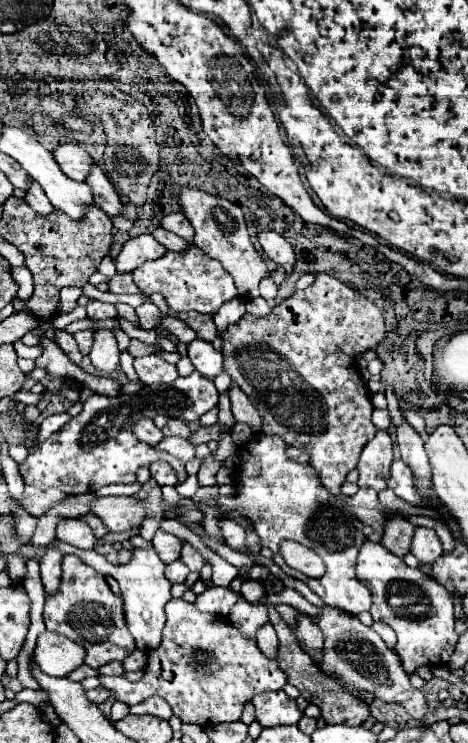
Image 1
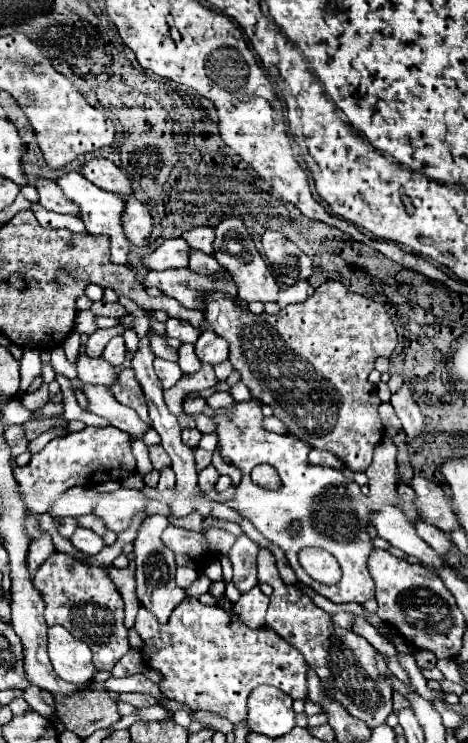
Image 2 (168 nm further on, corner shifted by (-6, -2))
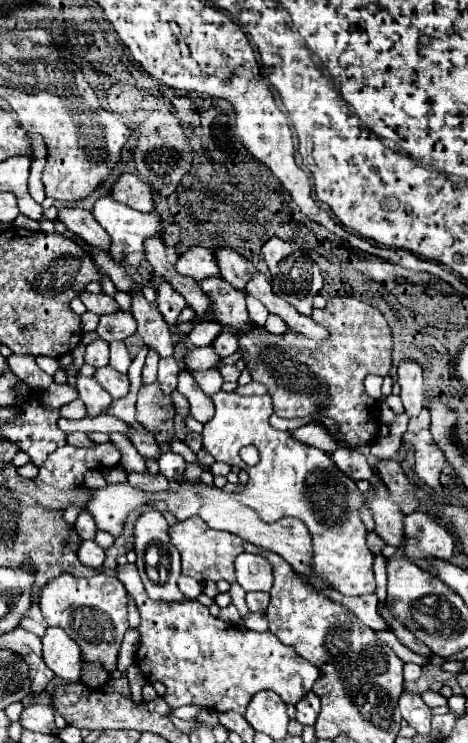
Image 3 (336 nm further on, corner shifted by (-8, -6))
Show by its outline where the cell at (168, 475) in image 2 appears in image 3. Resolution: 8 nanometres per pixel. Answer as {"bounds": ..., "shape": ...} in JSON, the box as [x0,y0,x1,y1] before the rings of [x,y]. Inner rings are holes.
{"bounds":[158,452,186,492],"shape":[[[166,452],[166,454],[162,454],[162,458],[158,460],[158,464],[160,464],[160,472],[166,476],[166,480],[170,480],[170,492],[176,492],[178,490],[178,484],[176,482],[172,482],[178,474],[182,474],[182,470],[186,468],[186,462],[184,462],[184,458],[182,456],[178,456],[178,454],[174,454],[174,452]]]}

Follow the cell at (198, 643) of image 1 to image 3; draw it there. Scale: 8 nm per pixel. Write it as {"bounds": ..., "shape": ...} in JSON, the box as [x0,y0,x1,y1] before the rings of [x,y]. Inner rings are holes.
{"bounds":[116,564,318,716],"shape":[[[136,564],[118,566],[116,576],[132,594],[142,618],[136,664],[146,680],[160,680],[166,686],[164,700],[172,710],[178,706],[202,706],[244,716],[250,698],[260,690],[274,688],[286,704],[298,704],[312,690],[318,678],[314,664],[274,638],[270,630],[244,632],[236,624],[212,618],[208,608],[198,602],[150,602]]]}

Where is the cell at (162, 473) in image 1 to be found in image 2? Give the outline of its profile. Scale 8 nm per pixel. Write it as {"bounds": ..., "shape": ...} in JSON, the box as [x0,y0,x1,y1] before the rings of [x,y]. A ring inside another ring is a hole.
{"bounds":[148,446,170,470],"shape":[[[150,446],[150,448],[148,448],[148,452],[150,452],[152,466],[154,466],[156,470],[162,470],[162,468],[170,466],[170,458],[168,458],[168,454],[164,452],[164,448],[162,448],[162,446]]]}

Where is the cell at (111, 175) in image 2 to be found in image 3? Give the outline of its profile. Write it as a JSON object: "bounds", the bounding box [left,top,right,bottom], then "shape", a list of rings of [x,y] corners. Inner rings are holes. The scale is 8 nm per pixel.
{"bounds":[110,174,154,212],"shape":[[[122,174],[116,180],[116,184],[112,186],[110,196],[116,202],[126,204],[126,206],[130,206],[134,210],[140,210],[140,212],[152,212],[154,210],[150,184],[144,182],[138,176],[134,176],[134,174]]]}

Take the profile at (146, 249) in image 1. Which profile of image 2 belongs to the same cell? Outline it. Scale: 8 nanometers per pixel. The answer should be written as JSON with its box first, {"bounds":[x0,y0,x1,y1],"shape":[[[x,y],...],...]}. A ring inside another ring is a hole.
{"bounds":[142,238,190,270],"shape":[[[182,238],[164,240],[154,252],[142,258],[144,266],[150,270],[168,270],[168,268],[188,268],[190,246]]]}

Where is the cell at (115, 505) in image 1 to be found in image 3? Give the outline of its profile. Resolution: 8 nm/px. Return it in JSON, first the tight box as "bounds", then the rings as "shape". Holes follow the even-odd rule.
{"bounds":[88,484,150,536],"shape":[[[108,484],[106,488],[94,490],[94,498],[88,504],[88,512],[94,514],[98,530],[106,530],[112,536],[120,536],[126,516],[150,502],[150,494],[126,484]]]}

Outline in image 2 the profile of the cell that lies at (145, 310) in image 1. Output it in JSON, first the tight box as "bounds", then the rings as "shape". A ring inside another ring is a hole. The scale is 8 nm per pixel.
{"bounds":[166,318,202,344],"shape":[[[170,318],[166,322],[166,332],[170,338],[176,338],[180,342],[190,342],[190,344],[194,344],[196,338],[202,334],[202,330],[198,326],[192,326],[190,322],[182,322],[176,318]]]}

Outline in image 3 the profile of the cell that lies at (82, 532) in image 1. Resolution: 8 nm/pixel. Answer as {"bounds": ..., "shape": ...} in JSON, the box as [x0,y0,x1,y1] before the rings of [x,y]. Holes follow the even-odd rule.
{"bounds":[78,540,104,568],"shape":[[[82,540],[78,548],[78,558],[90,568],[98,568],[104,562],[104,550],[94,540]]]}

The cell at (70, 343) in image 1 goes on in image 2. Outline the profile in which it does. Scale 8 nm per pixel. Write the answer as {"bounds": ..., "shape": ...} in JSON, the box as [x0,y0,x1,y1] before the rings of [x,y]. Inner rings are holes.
{"bounds":[78,356,116,388],"shape":[[[80,356],[78,358],[78,378],[82,382],[90,382],[90,384],[102,384],[106,388],[114,386],[116,382],[116,370],[104,360],[104,358],[88,358],[88,356]]]}

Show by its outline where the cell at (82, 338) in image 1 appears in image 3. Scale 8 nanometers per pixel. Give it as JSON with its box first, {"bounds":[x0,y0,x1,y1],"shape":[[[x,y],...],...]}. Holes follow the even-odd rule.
{"bounds":[84,338,108,368],"shape":[[[96,338],[94,342],[90,342],[86,346],[84,360],[86,360],[86,364],[92,364],[94,368],[106,366],[108,364],[108,344],[102,338]]]}

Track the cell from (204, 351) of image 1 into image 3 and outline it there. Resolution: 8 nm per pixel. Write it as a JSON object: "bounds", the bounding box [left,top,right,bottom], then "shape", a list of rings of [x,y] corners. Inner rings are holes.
{"bounds":[212,330,238,358],"shape":[[[222,330],[222,332],[216,336],[216,340],[212,342],[212,348],[216,350],[216,354],[218,354],[220,358],[230,356],[230,354],[234,354],[234,352],[238,350],[236,336],[234,336],[232,332],[228,332],[228,330]]]}

